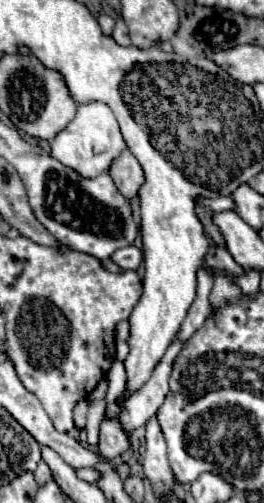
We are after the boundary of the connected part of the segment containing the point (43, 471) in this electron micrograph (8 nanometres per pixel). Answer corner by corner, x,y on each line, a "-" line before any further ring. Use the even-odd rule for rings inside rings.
41,460
39,462
39,466
37,466
37,470
35,470
35,480
37,480
37,484
39,486
43,486
43,484
47,484
49,480
53,480
53,476
51,476
51,470
49,470
49,466

